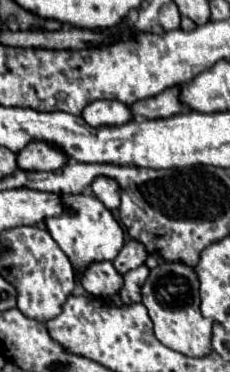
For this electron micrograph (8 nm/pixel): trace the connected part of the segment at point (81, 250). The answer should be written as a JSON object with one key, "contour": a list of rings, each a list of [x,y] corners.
{"contour":[[[79,193],[79,195],[61,195],[63,197],[63,203],[65,207],[73,209],[75,215],[61,215],[61,217],[53,217],[53,219],[47,219],[45,225],[51,233],[51,237],[59,243],[61,251],[69,257],[71,265],[73,265],[73,273],[77,279],[83,277],[85,269],[91,265],[91,263],[97,263],[97,261],[113,261],[123,243],[125,243],[125,233],[123,233],[123,227],[121,223],[113,217],[113,213],[109,209],[105,209],[105,205],[101,205],[101,201],[93,195],[87,195],[87,193]]]}

